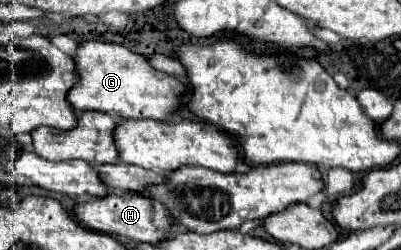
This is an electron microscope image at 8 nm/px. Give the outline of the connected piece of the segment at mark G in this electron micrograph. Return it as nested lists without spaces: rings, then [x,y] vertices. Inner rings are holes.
[[[83,39],[77,43],[77,53],[75,53],[73,61],[75,61],[75,73],[77,73],[79,81],[77,81],[77,85],[73,85],[67,91],[67,101],[71,103],[71,107],[75,111],[89,111],[91,109],[91,111],[111,113],[111,115],[117,115],[123,119],[141,119],[141,117],[165,119],[169,113],[173,113],[177,109],[177,105],[181,103],[179,97],[187,89],[185,83],[181,83],[177,77],[171,77],[167,73],[153,69],[143,55],[129,51],[127,47],[123,47],[119,43]]]

